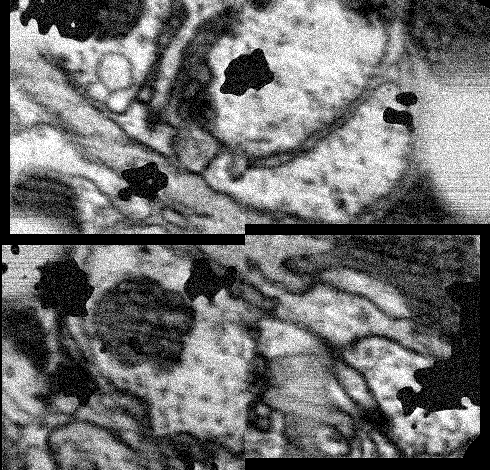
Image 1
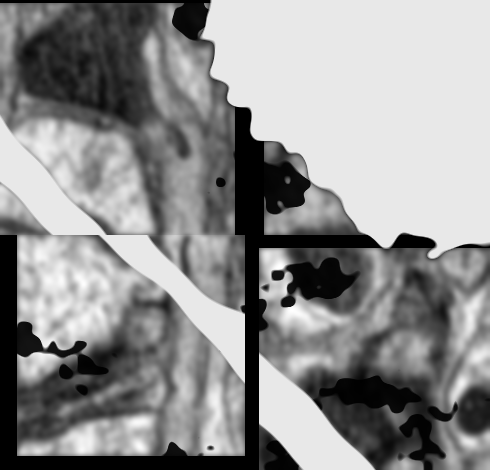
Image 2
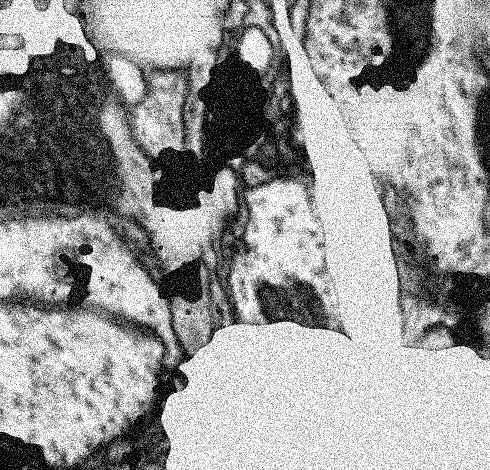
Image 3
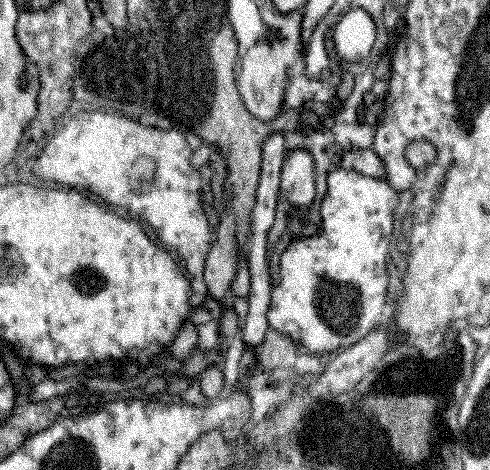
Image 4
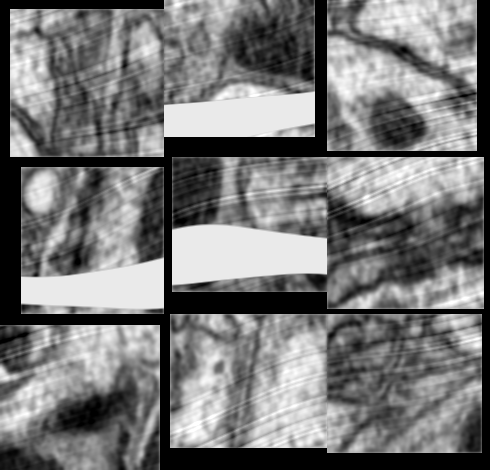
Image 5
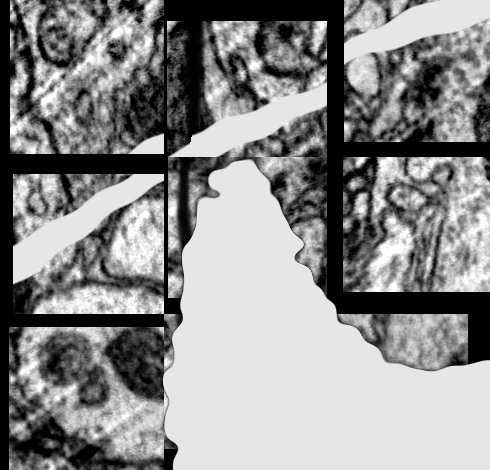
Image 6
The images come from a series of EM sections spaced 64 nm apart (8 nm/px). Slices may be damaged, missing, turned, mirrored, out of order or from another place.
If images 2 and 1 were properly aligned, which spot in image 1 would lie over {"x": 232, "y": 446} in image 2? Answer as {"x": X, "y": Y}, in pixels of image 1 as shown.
{"x": 46, "y": 162}

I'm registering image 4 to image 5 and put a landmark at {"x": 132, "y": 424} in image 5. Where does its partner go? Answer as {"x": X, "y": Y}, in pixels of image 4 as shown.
{"x": 458, "y": 382}

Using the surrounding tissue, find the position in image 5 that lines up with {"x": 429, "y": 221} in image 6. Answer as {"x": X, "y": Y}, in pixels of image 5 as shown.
{"x": 243, "y": 350}

